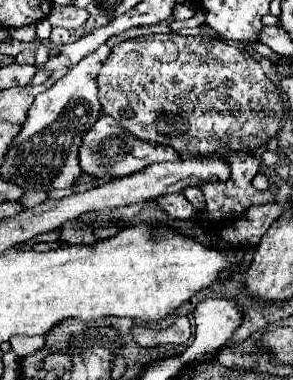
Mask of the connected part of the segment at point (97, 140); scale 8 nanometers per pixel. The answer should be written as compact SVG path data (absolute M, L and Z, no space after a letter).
M101 115L97 119L97 123L91 127L91 131L85 133L85 139L81 141L81 151L79 151L79 163L81 163L81 171L97 181L109 181L111 177L127 177L133 175L137 171L141 171L143 167L149 167L153 163L161 163L161 161L177 161L181 155L177 155L177 151L173 151L171 147L155 147L147 141L141 141L133 135L129 135L121 125L115 123L115 119L111 119L109 115Z

